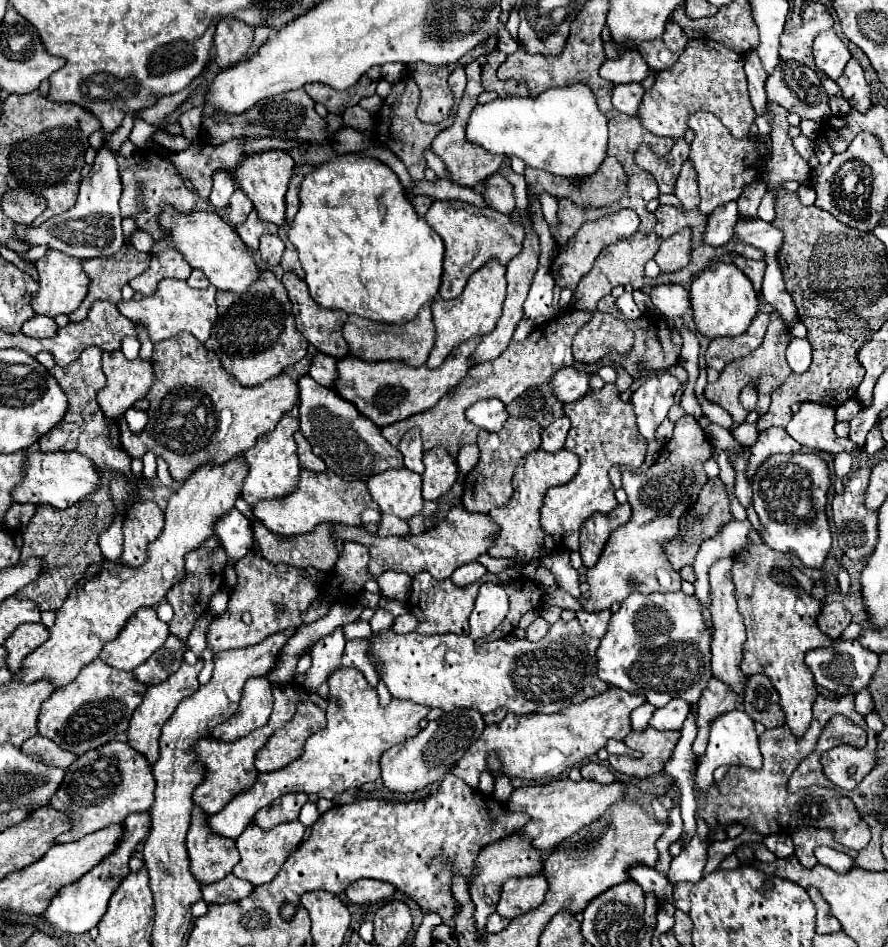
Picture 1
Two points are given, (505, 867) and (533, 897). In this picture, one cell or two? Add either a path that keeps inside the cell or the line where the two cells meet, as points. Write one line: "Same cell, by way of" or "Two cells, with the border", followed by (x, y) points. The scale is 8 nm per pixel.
Two cells, with the border (496, 912), (497, 903), (499, 902), (502, 893), (502, 886), (503, 883), (507, 881), (507, 879), (534, 877), (537, 875), (544, 874)

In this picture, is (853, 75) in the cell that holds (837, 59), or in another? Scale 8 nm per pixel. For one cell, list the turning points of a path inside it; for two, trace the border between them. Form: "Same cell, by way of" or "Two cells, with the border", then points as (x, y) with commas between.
Two cells, with the border (836, 80), (843, 74), (843, 71), (845, 70), (847, 63), (852, 58)

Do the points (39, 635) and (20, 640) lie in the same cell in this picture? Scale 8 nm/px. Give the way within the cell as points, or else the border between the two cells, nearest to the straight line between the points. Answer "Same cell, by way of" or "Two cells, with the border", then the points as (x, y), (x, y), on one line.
Same cell, by way of (30, 638)

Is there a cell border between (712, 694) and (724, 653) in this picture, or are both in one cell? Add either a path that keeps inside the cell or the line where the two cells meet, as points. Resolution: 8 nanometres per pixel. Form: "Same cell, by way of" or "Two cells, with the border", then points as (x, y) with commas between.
Two cells, with the border (712, 678), (724, 681), (725, 685), (730, 685), (740, 700)

